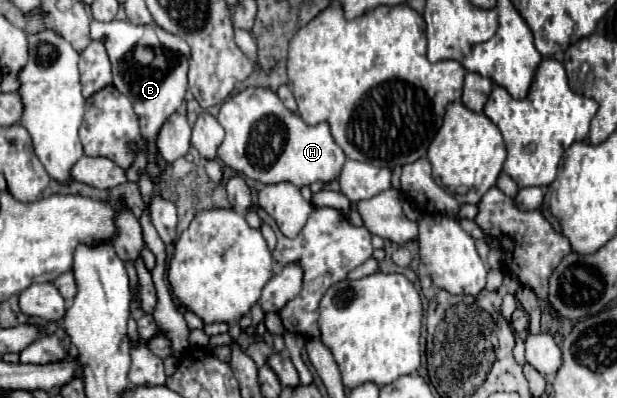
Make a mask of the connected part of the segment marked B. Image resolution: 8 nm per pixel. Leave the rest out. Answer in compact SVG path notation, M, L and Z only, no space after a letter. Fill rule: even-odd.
M96 22L90 24L90 40L102 40L108 52L108 58L112 62L112 76L114 76L114 88L120 90L124 96L130 98L134 104L134 112L140 120L142 136L148 144L150 152L150 164L148 174L158 176L160 168L154 164L156 154L156 134L160 126L168 120L170 114L178 110L178 106L184 102L186 90L188 90L188 66L190 66L190 46L184 42L184 38L176 34L168 34L168 30L148 24L148 26L134 26L130 22ZM148 46L154 52L154 60L150 64L142 64L140 60L128 60L128 54L138 48Z

